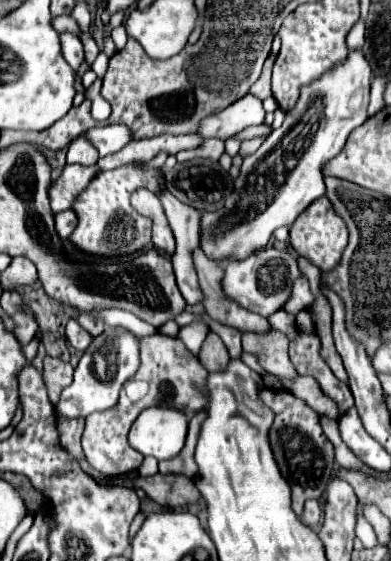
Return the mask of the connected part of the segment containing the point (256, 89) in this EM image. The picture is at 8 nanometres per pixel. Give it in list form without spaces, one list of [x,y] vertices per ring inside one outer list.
[[[274,53],[266,59],[266,63],[264,63],[264,69],[262,69],[262,75],[260,75],[260,79],[250,87],[250,93],[254,95],[254,97],[258,97],[258,99],[268,99],[268,97],[272,97],[272,87],[270,87],[270,75],[272,75],[272,65],[274,65]]]

